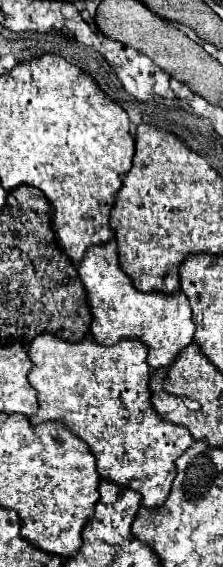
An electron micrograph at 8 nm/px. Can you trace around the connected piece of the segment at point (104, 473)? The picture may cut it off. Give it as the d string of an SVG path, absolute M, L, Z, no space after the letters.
M39 334L39 338L33 338L27 344L27 352L33 362L29 384L37 390L39 402L39 410L29 418L31 424L63 420L75 436L89 444L101 478L139 492L143 496L143 506L147 508L163 506L175 478L175 460L193 444L193 436L187 428L169 424L155 412L149 390L151 372L147 364L147 346L131 338L123 338L113 346L103 346L89 336L83 338L83 342L63 342L51 334Z

